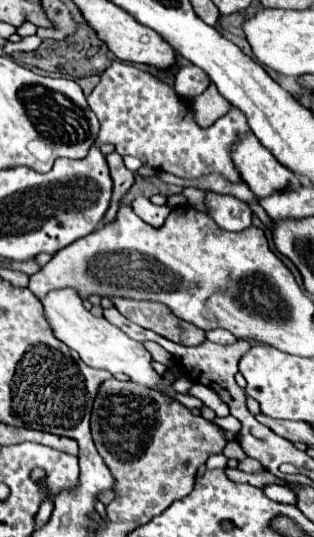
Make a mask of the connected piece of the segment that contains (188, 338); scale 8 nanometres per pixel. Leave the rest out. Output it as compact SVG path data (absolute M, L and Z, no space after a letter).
M112 299L116 309L130 317L144 329L152 329L158 335L180 343L180 345L200 345L206 341L206 331L190 325L176 317L166 305L156 301L134 301L134 299Z

